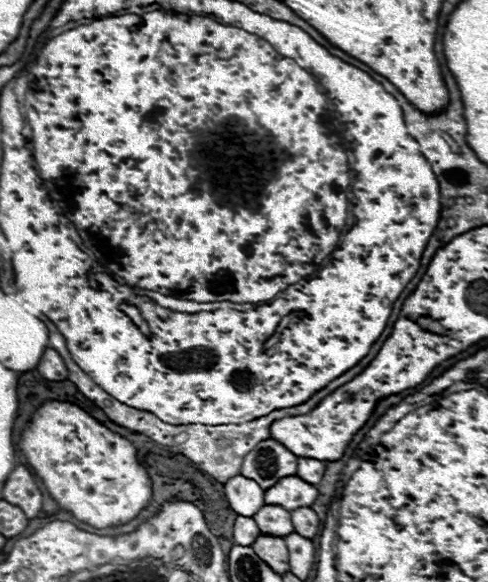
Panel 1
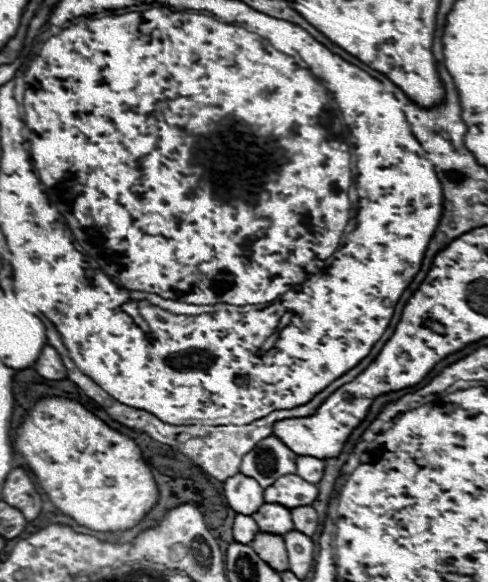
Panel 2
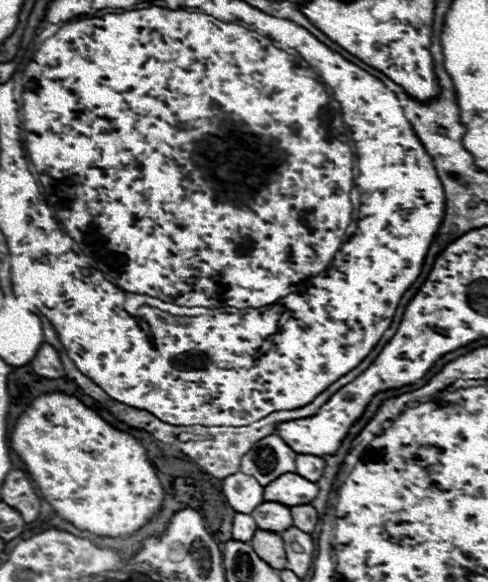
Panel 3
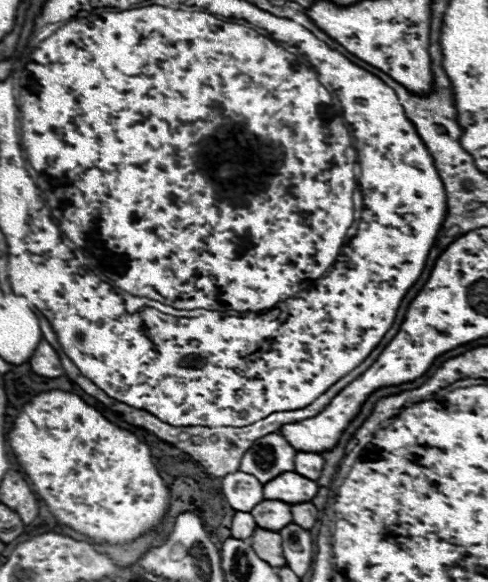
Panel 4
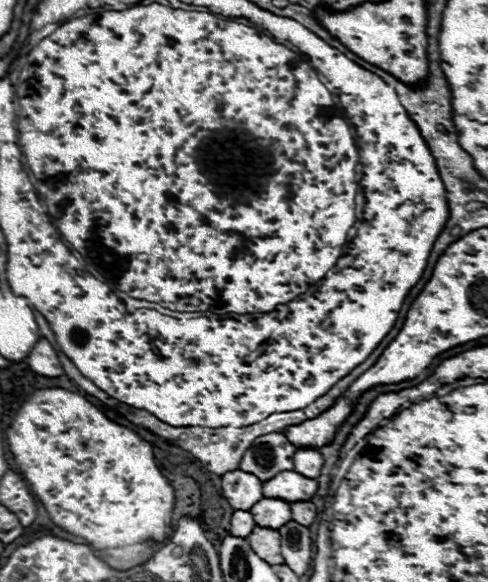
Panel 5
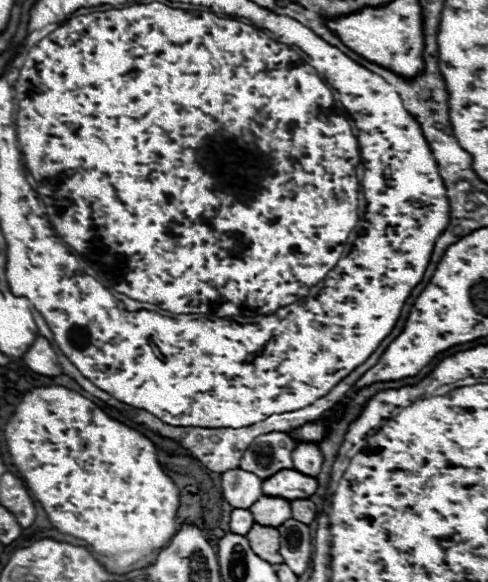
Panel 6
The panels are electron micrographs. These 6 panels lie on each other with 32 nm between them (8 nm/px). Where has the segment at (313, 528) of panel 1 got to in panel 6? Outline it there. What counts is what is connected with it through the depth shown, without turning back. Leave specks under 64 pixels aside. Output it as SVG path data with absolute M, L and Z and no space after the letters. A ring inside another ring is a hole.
M294 500L294 502L290 502L290 506L292 506L294 520L306 522L306 524L314 522L314 518L316 518L316 506L314 506L312 500Z

